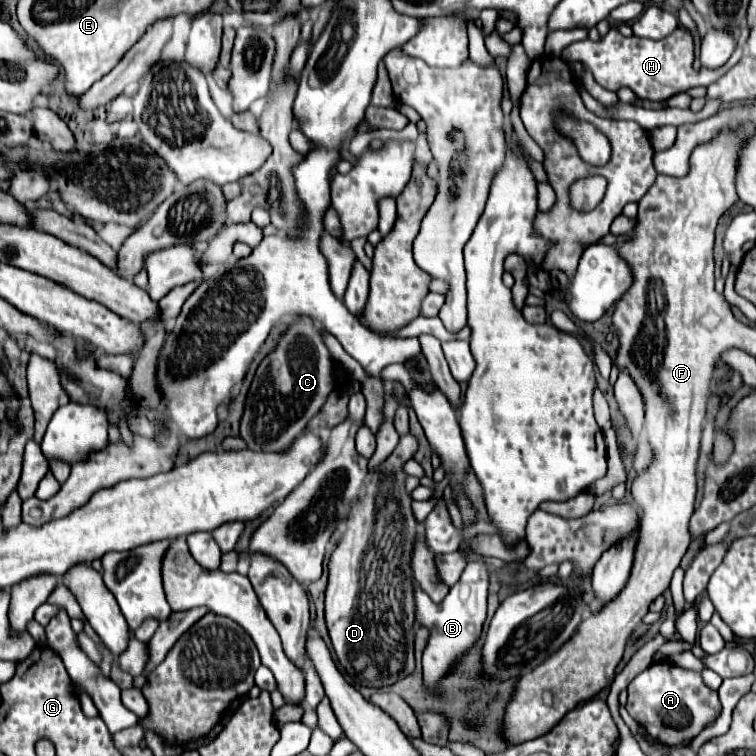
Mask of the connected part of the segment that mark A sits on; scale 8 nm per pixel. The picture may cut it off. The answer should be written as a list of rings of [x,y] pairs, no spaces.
[[[656,661],[628,685],[626,709],[642,727],[646,727],[646,733],[656,743],[678,745],[684,739],[694,739],[706,723],[710,723],[710,715],[720,713],[720,701],[718,693],[702,683],[700,673],[668,661]]]

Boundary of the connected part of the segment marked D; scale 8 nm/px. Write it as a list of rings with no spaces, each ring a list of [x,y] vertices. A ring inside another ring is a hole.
[[[410,433],[400,435],[400,443],[394,453],[368,475],[366,495],[362,495],[362,503],[354,503],[354,511],[350,511],[350,519],[346,521],[348,529],[328,563],[330,575],[324,601],[326,627],[340,665],[352,683],[360,687],[390,687],[400,681],[400,677],[414,671],[414,587],[410,571],[410,547],[414,545],[416,519],[410,509],[412,499],[404,491],[406,475],[402,473],[402,465],[412,459],[416,451],[418,439]]]

